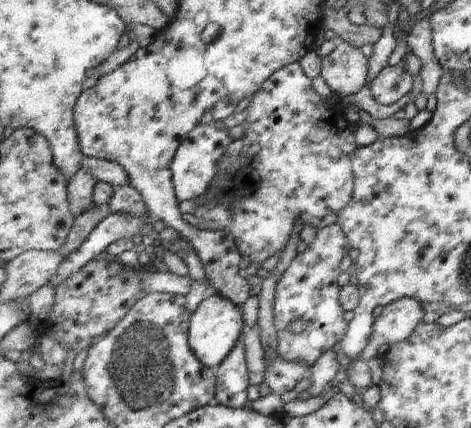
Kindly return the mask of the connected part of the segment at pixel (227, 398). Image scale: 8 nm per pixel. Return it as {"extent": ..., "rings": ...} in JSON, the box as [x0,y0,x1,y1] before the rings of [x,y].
{"extent":[216,332,251,409],"rings":[[[245,332],[241,334],[237,346],[225,358],[225,362],[219,364],[218,367],[216,403],[231,409],[246,406],[251,380],[245,351]]]}

